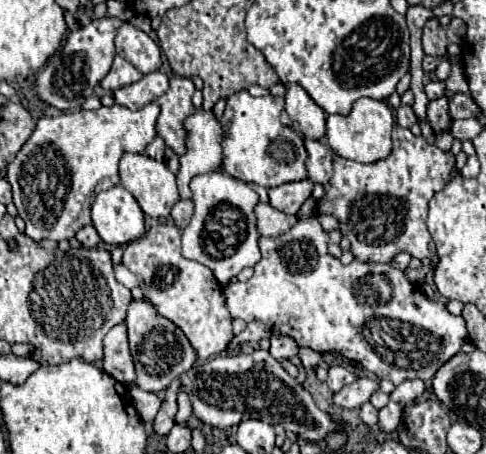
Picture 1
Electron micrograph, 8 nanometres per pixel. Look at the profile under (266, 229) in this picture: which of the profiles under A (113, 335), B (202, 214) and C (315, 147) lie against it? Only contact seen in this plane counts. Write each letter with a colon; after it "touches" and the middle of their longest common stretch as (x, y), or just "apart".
A: apart
B: touches (256, 218)
C: apart

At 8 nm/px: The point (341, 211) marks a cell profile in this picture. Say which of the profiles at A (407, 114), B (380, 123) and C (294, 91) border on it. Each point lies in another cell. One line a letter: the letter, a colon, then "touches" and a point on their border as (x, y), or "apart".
A: touches (401, 125)
B: touches (373, 161)
C: apart

